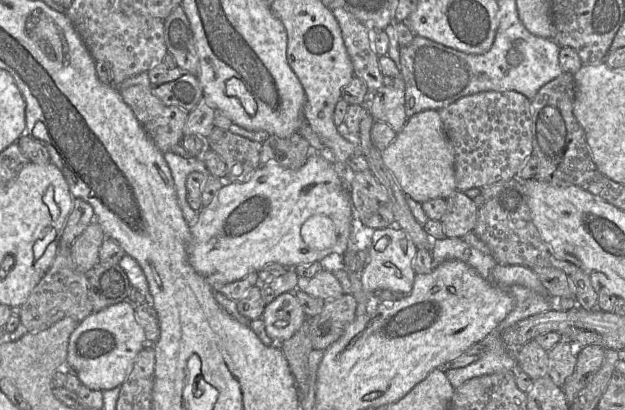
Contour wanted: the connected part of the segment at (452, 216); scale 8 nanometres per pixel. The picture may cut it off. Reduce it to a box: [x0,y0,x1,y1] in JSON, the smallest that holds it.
[440,190,478,238]

